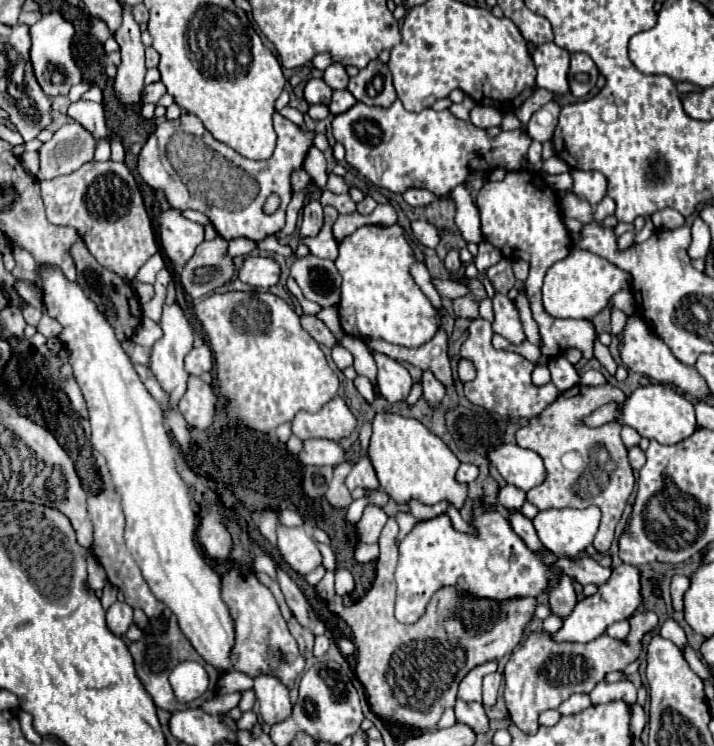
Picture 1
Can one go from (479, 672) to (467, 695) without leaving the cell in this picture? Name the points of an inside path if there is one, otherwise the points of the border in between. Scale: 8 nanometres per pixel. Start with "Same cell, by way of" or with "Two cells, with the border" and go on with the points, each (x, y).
Same cell, by way of (474, 683)

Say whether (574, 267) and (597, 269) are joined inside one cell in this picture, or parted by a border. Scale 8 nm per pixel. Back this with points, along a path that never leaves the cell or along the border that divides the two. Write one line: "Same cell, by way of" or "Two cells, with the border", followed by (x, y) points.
Same cell, by way of (592, 268)

